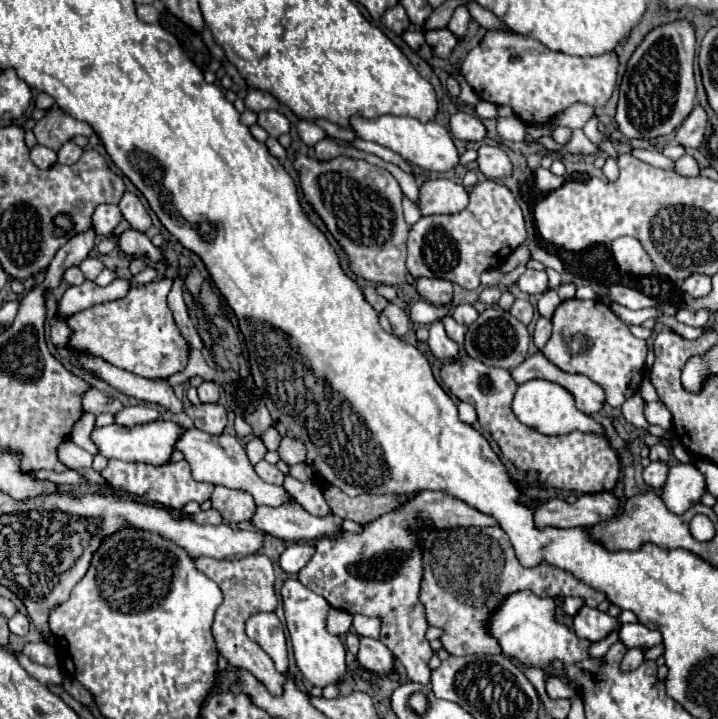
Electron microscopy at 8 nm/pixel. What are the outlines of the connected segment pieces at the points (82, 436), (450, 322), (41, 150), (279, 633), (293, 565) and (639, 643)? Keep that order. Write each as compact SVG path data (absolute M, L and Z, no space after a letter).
M85 412L85 416L81 416L81 420L77 420L77 424L73 426L73 432L69 434L69 440L73 444L77 444L79 448L91 452L91 454L97 454L97 448L95 448L95 444L89 438L93 426L95 426L95 416Z
M445 316L443 320L441 320L443 324L445 324L445 330L447 330L447 336L451 338L451 340L455 340L457 344L463 344L463 336L465 336L465 326L461 326L461 324L457 324L451 316Z
M37 144L37 146L31 150L31 160L33 160L33 164L39 166L39 168L49 168L49 166L53 166L53 164L57 162L57 154L55 154L53 150Z
M261 612L247 620L247 636L255 640L273 660L277 672L287 674L287 640L283 632L283 624L279 622L275 612Z
M293 544L285 548L285 552L279 558L279 566L287 574L297 574L313 556L313 546L307 544Z
M623 624L619 628L619 640L627 646L627 648L641 648L647 650L651 646L661 644L661 634L657 630L649 630L643 624Z

